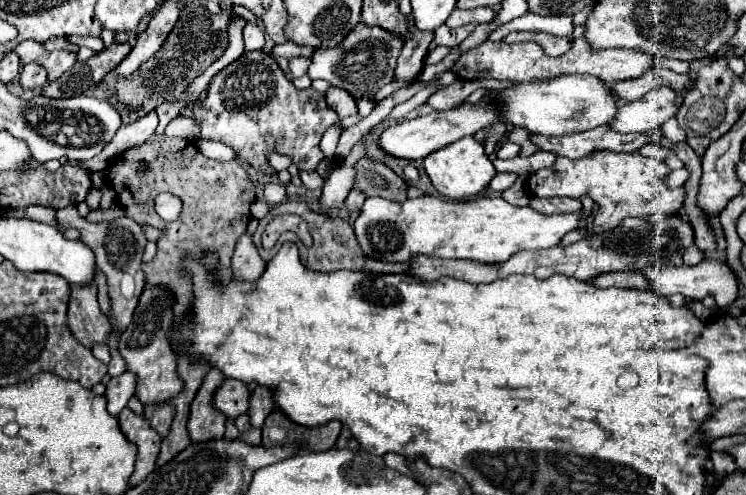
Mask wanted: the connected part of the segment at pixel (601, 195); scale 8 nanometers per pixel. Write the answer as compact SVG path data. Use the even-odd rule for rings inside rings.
M597 150L589 156L571 160L565 156L557 156L555 164L547 170L539 170L529 176L529 192L539 198L551 196L571 196L579 198L587 194L599 204L599 212L595 216L595 232L615 228L627 216L647 216L661 214L671 216L683 208L685 190L683 188L667 188L661 178L669 174L669 168L656 159L641 156L639 152L611 152Z

